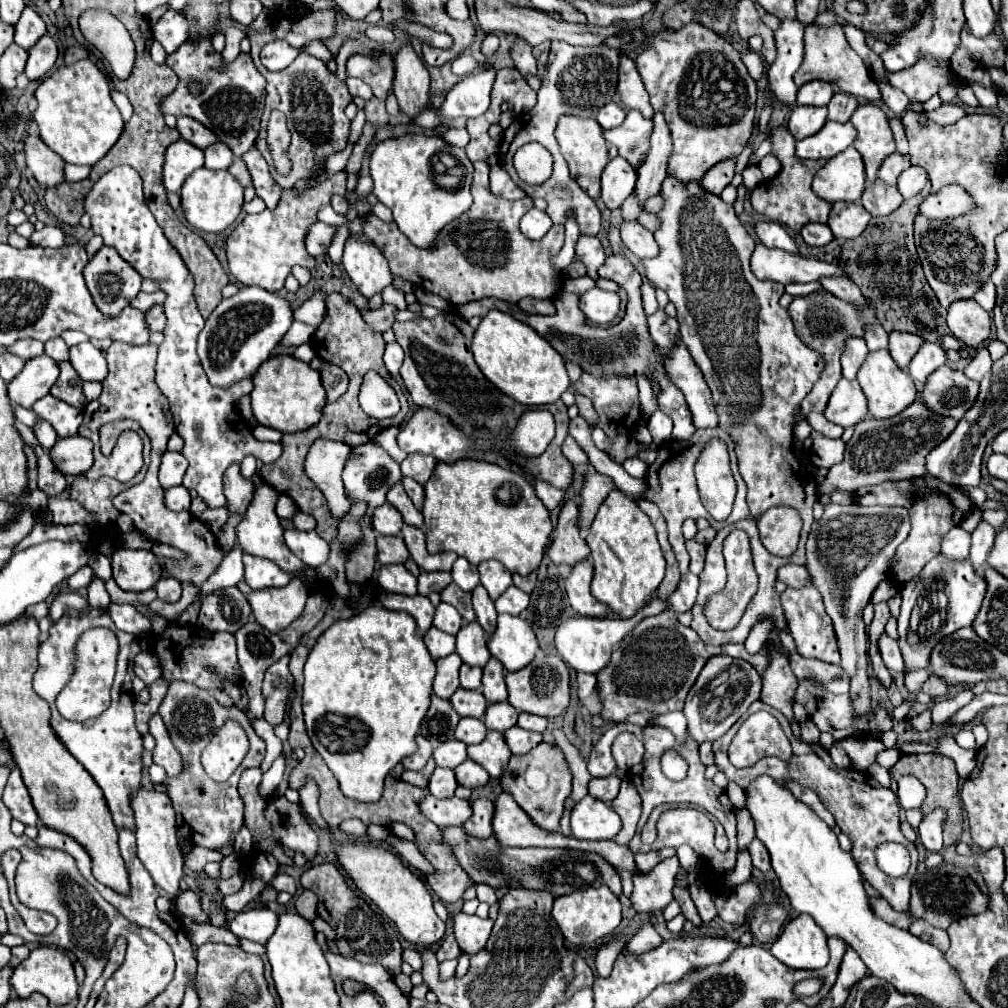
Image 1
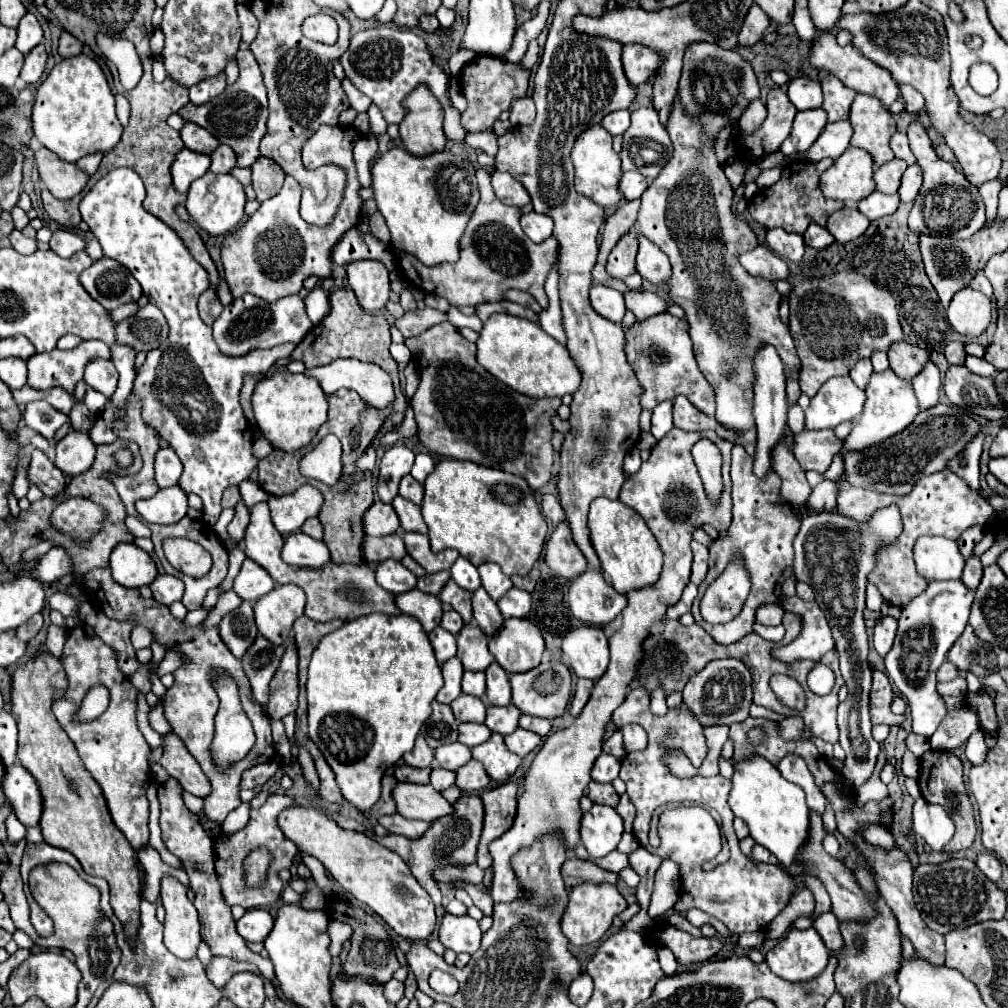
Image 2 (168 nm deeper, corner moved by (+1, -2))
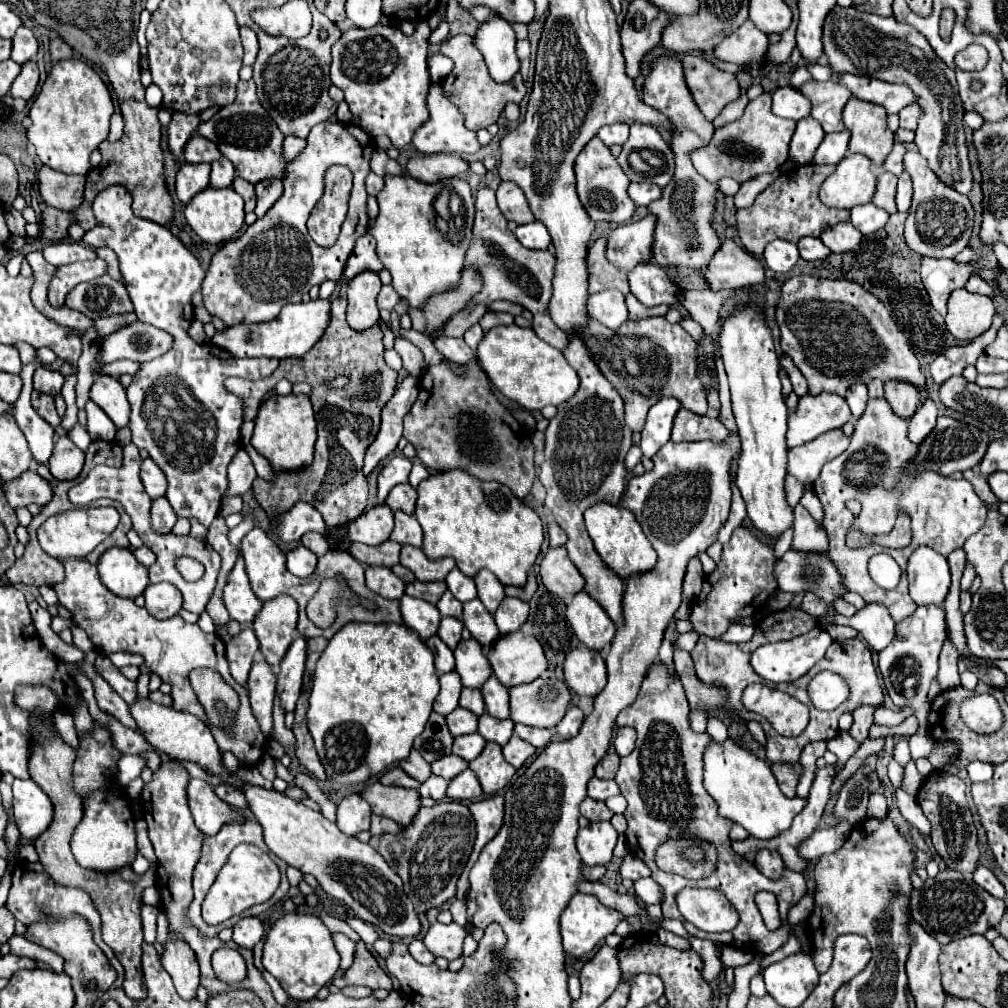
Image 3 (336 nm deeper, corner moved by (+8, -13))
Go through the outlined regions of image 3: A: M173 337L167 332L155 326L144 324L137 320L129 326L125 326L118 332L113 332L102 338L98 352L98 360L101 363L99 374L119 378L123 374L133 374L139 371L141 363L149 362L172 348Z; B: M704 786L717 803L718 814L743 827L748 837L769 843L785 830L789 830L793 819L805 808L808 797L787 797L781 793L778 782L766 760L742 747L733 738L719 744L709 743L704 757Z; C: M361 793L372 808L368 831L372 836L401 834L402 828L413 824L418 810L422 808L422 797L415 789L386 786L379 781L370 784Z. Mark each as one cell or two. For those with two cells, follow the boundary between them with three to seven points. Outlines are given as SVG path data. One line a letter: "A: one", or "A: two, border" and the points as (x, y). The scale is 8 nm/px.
A: two, border (140, 363), (131, 359), (117, 359), (101, 365)
B: one
C: two, border (372, 813), (391, 818), (401, 828)

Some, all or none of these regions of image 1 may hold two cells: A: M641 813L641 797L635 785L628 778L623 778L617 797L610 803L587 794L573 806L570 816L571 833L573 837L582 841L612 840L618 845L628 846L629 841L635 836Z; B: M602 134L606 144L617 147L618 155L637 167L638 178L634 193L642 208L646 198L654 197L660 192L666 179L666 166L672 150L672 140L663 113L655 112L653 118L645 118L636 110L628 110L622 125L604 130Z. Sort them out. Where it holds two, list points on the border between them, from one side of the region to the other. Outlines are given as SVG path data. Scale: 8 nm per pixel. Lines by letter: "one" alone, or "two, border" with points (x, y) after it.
A: two, border (610, 803), (610, 806), (618, 814), (621, 821), (619, 830), (611, 839)
B: two, border (652, 118), (653, 128), (649, 138), (649, 148), (637, 167)

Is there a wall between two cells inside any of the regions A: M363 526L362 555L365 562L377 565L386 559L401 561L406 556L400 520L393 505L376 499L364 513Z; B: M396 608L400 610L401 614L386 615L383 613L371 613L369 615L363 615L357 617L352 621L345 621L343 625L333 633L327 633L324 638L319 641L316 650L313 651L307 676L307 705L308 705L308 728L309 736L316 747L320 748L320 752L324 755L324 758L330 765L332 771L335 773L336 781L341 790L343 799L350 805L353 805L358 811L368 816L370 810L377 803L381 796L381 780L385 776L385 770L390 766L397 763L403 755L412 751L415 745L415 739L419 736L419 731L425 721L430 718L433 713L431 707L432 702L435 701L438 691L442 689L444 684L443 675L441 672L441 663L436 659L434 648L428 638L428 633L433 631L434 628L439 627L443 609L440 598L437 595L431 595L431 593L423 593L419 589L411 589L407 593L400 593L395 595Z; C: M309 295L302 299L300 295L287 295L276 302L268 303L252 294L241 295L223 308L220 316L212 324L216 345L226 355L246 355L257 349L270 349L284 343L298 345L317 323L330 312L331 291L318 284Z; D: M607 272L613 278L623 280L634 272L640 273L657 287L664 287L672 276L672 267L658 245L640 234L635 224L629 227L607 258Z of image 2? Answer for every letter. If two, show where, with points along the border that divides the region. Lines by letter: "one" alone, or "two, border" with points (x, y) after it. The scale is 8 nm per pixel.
A: two, border (400, 531), (384, 536), (365, 536)
B: two, border (401, 614), (410, 614), (428, 632)
C: two, border (304, 299), (306, 314), (315, 325)
D: two, border (641, 234), (637, 238), (638, 248), (634, 259), (635, 271)

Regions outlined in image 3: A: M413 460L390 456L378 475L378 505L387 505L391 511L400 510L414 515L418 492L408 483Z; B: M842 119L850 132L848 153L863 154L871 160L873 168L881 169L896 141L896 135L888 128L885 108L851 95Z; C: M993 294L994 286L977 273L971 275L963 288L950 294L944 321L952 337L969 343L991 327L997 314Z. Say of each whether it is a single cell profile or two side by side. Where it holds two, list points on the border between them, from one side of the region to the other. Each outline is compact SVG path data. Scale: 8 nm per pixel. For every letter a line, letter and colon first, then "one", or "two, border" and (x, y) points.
A: two, border (407, 483), (401, 482), (395, 485), (386, 495), (386, 504)
B: one
C: two, border (963, 287), (975, 293), (992, 296)

